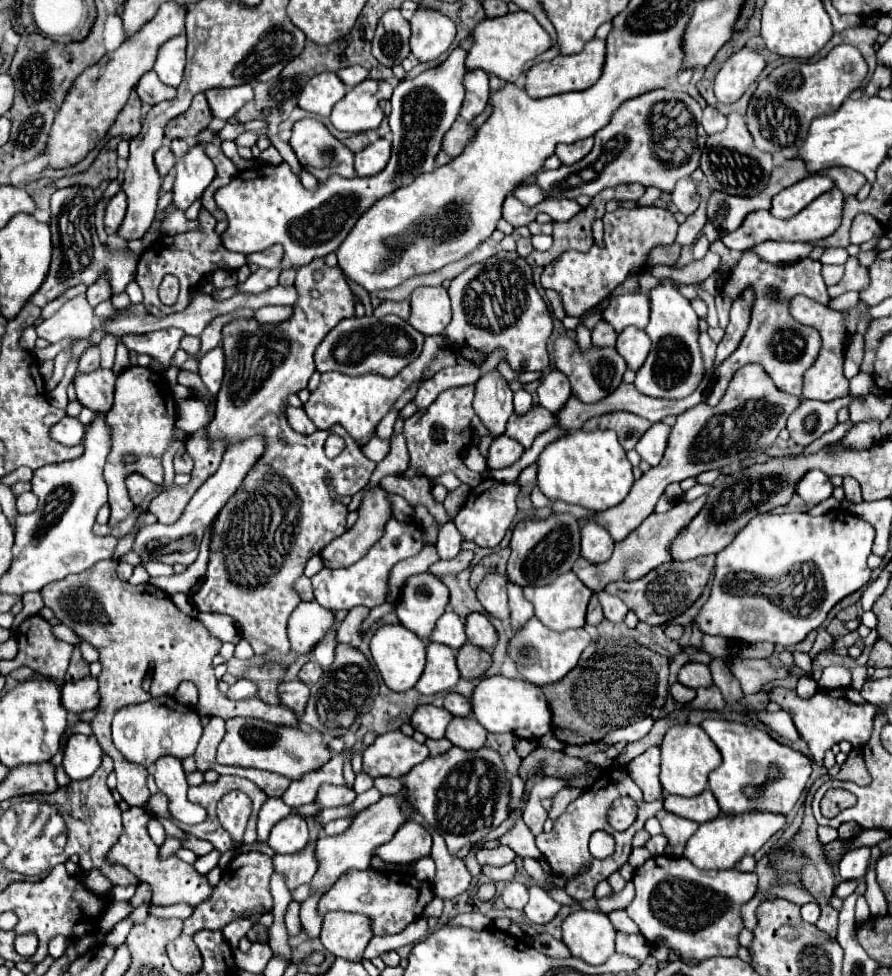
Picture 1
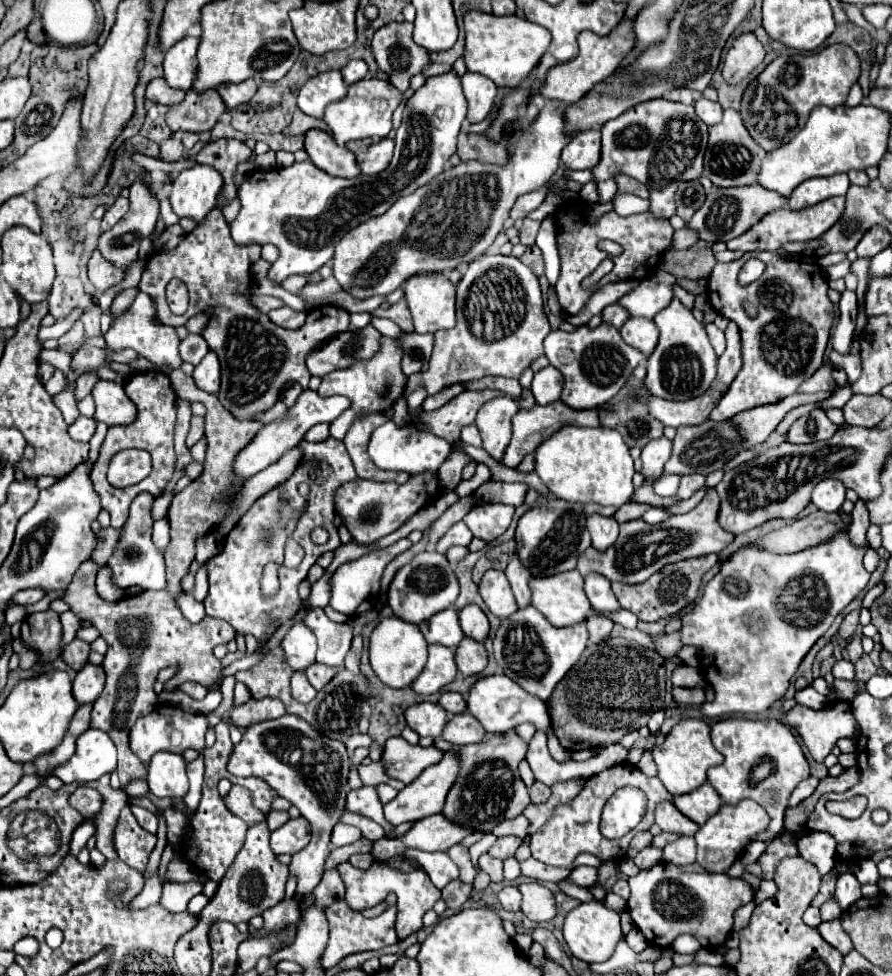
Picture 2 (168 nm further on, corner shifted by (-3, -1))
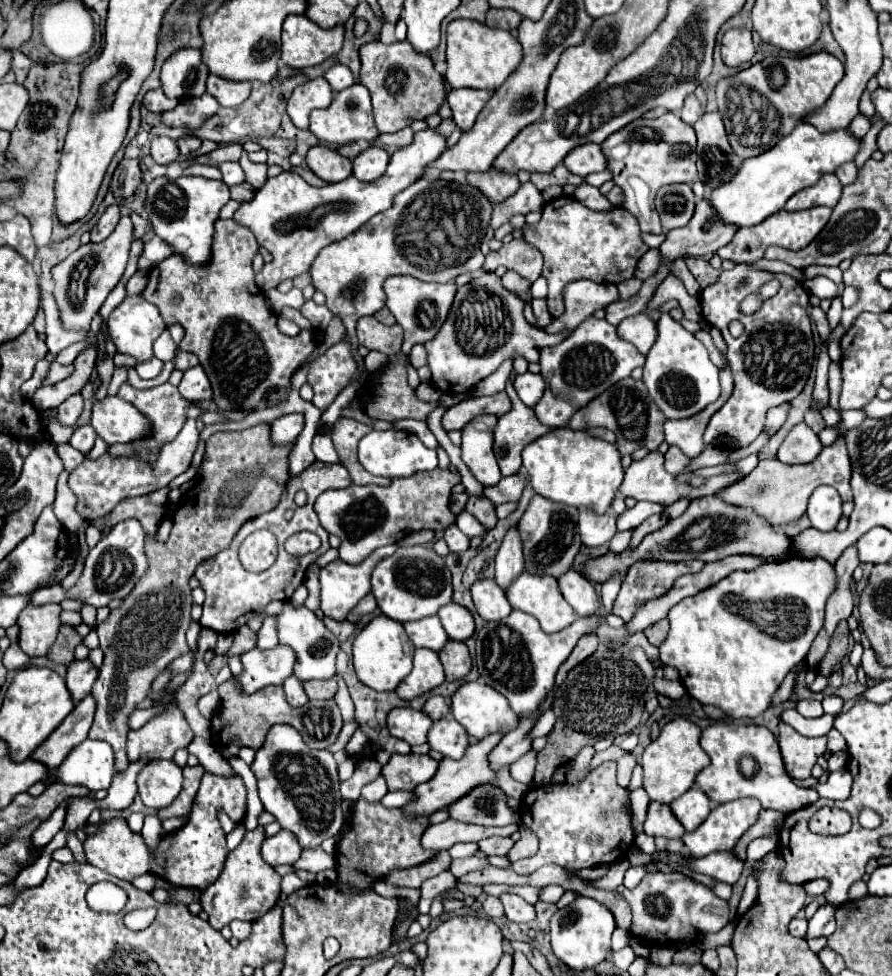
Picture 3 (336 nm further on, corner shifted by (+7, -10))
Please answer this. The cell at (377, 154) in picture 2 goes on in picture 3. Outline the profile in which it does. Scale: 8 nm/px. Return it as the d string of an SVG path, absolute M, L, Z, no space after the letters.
M371 145L353 159L353 175L359 181L375 181L385 173L387 163L389 163L387 151L383 147Z

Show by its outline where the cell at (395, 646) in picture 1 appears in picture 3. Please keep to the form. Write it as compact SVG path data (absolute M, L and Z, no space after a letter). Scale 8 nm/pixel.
M385 615L375 617L353 641L353 665L359 681L375 691L395 691L413 669L413 651L415 645L407 639L407 633L399 621Z

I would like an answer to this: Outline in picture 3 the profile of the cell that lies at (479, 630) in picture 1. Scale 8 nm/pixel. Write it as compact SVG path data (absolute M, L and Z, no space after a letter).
M449 603L441 607L437 615L441 617L441 623L453 641L467 641L473 637L475 621L465 607L459 607L457 603Z

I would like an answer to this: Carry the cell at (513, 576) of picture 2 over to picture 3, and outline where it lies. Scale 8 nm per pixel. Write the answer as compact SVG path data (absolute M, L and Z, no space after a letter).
M511 527L495 555L495 581L507 591L509 585L523 573L523 551L517 527Z

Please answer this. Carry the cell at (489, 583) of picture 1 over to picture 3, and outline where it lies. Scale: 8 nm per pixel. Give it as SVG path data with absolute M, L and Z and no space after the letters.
M479 579L471 585L471 595L477 613L485 621L503 621L511 613L511 605L493 579Z

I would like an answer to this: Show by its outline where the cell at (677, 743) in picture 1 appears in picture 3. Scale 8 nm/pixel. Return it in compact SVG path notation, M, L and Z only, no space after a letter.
M677 717L669 721L661 729L661 735L655 741L651 741L651 745L643 751L641 757L643 787L649 793L651 801L669 805L671 801L675 801L677 797L681 797L685 791L693 787L697 773L709 765L709 757L699 745L699 737L701 737L701 729L695 723Z

